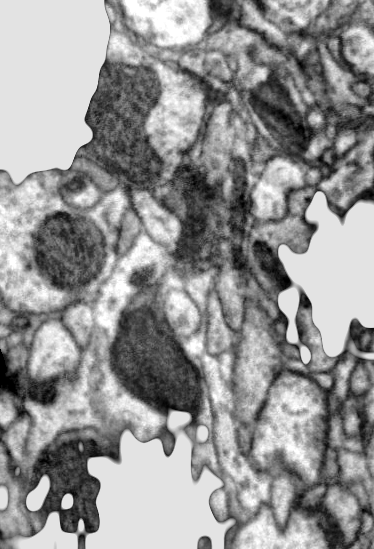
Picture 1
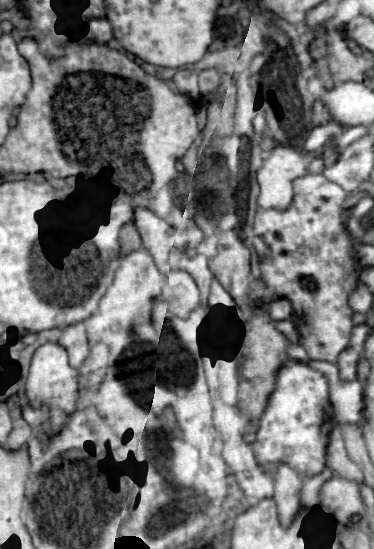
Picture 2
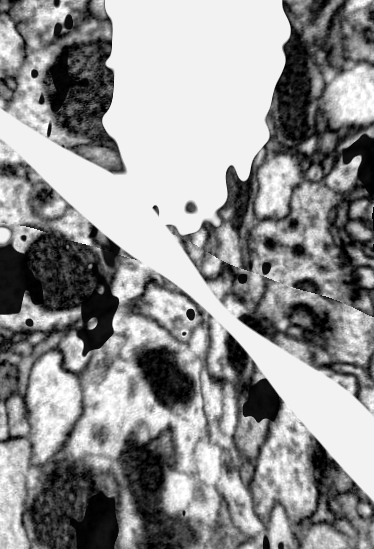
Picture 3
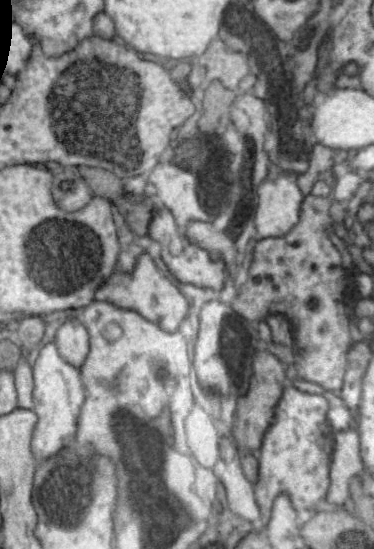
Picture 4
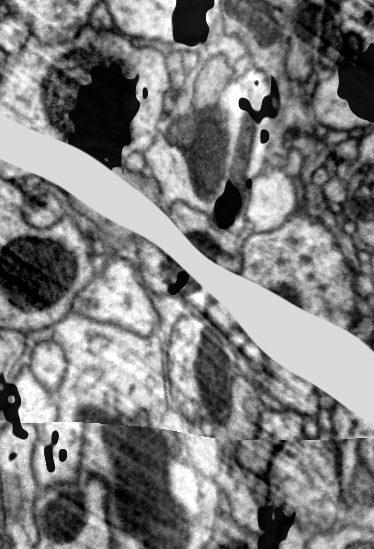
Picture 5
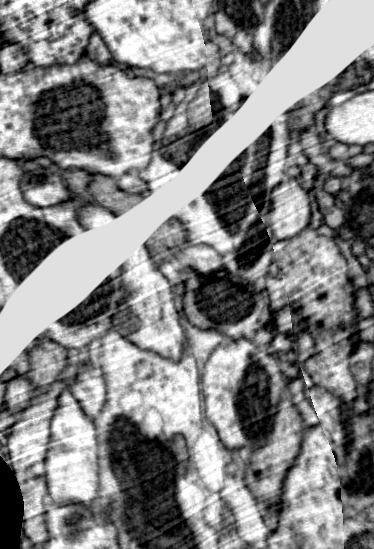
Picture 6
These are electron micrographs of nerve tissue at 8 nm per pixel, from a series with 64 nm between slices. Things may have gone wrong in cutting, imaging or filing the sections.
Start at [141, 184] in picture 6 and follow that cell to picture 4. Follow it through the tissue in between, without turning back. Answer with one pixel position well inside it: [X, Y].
[136, 186]

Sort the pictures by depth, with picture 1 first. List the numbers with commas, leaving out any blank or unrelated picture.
1, 2, 3, 4, 5, 6

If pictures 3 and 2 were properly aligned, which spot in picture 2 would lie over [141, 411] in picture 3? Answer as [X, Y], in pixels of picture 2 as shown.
[136, 414]

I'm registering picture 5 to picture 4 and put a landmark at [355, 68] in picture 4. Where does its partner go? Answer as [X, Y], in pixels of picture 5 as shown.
[358, 43]

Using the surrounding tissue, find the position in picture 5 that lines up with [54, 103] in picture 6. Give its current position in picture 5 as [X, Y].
[62, 83]

